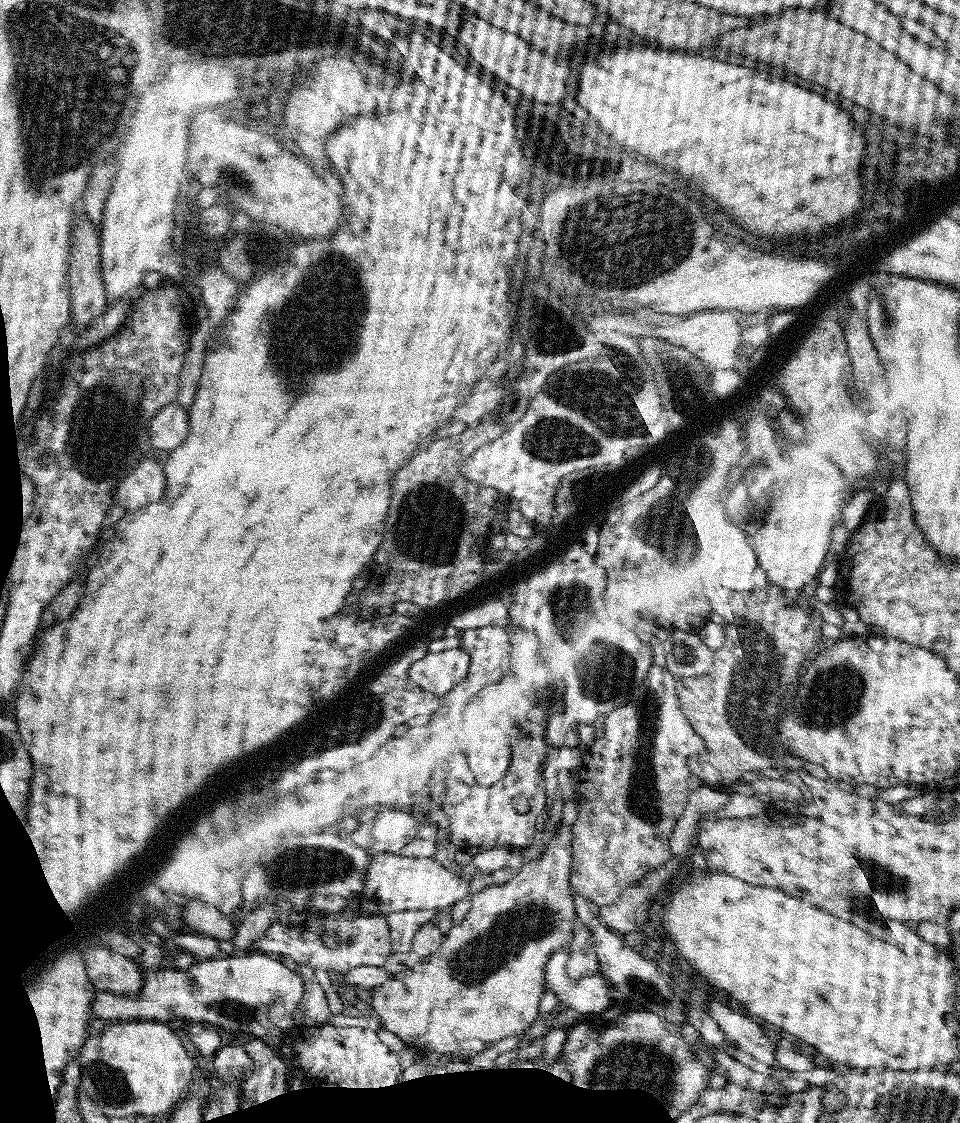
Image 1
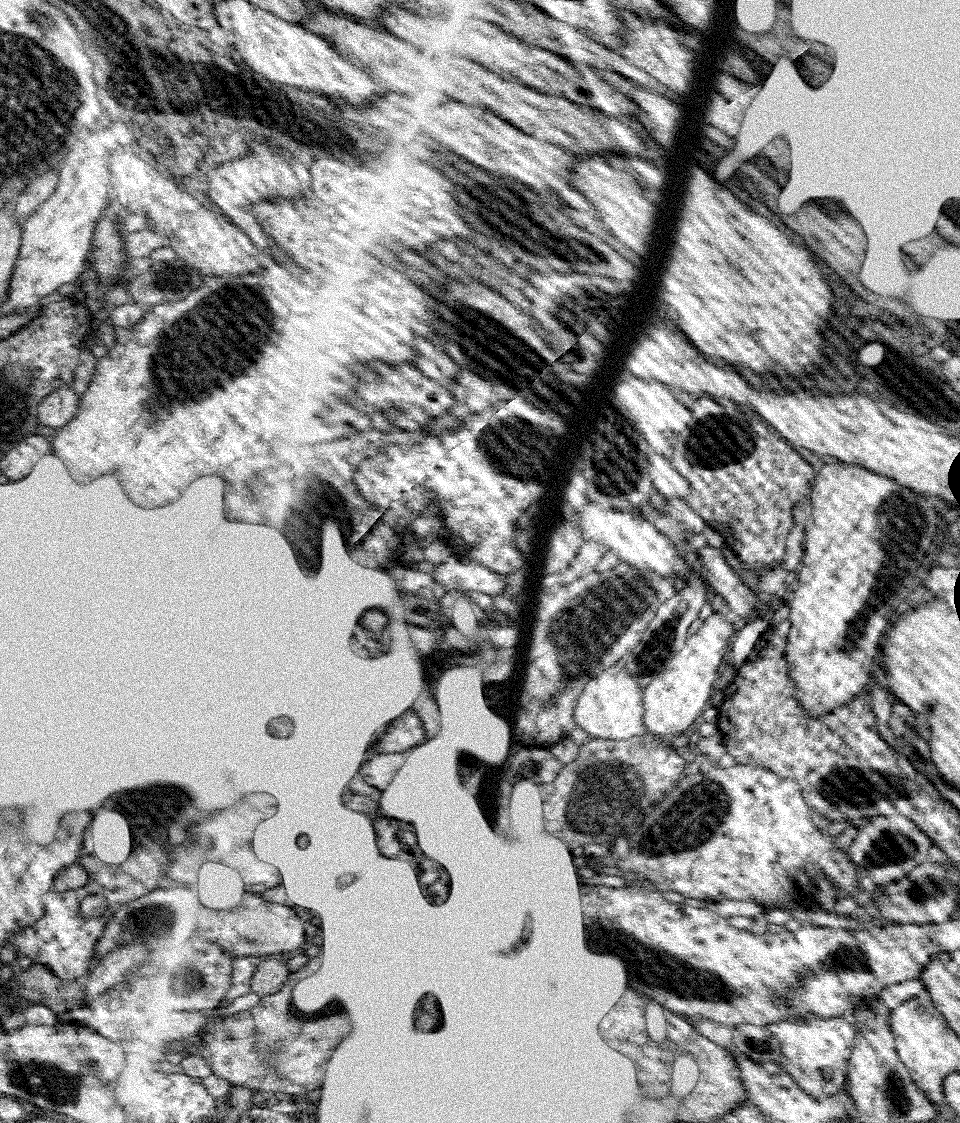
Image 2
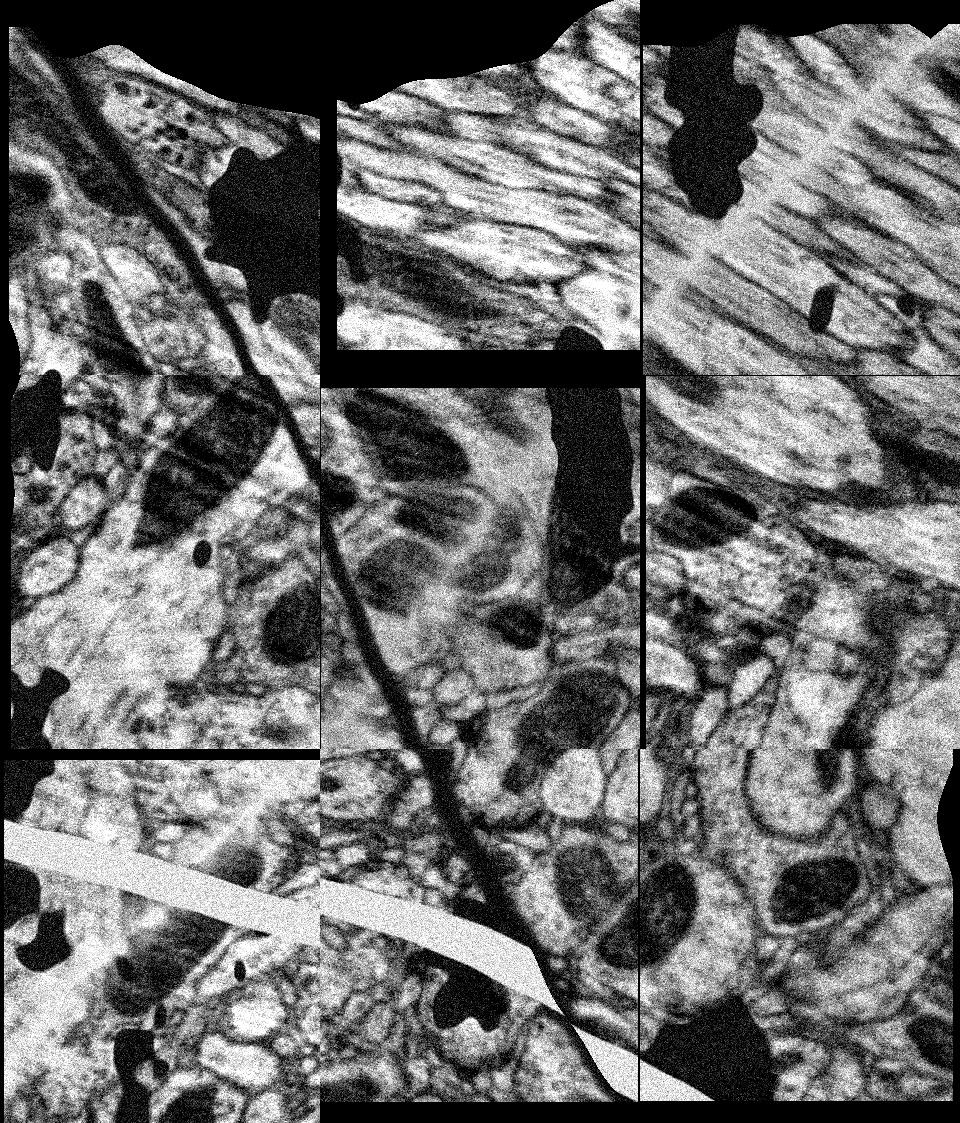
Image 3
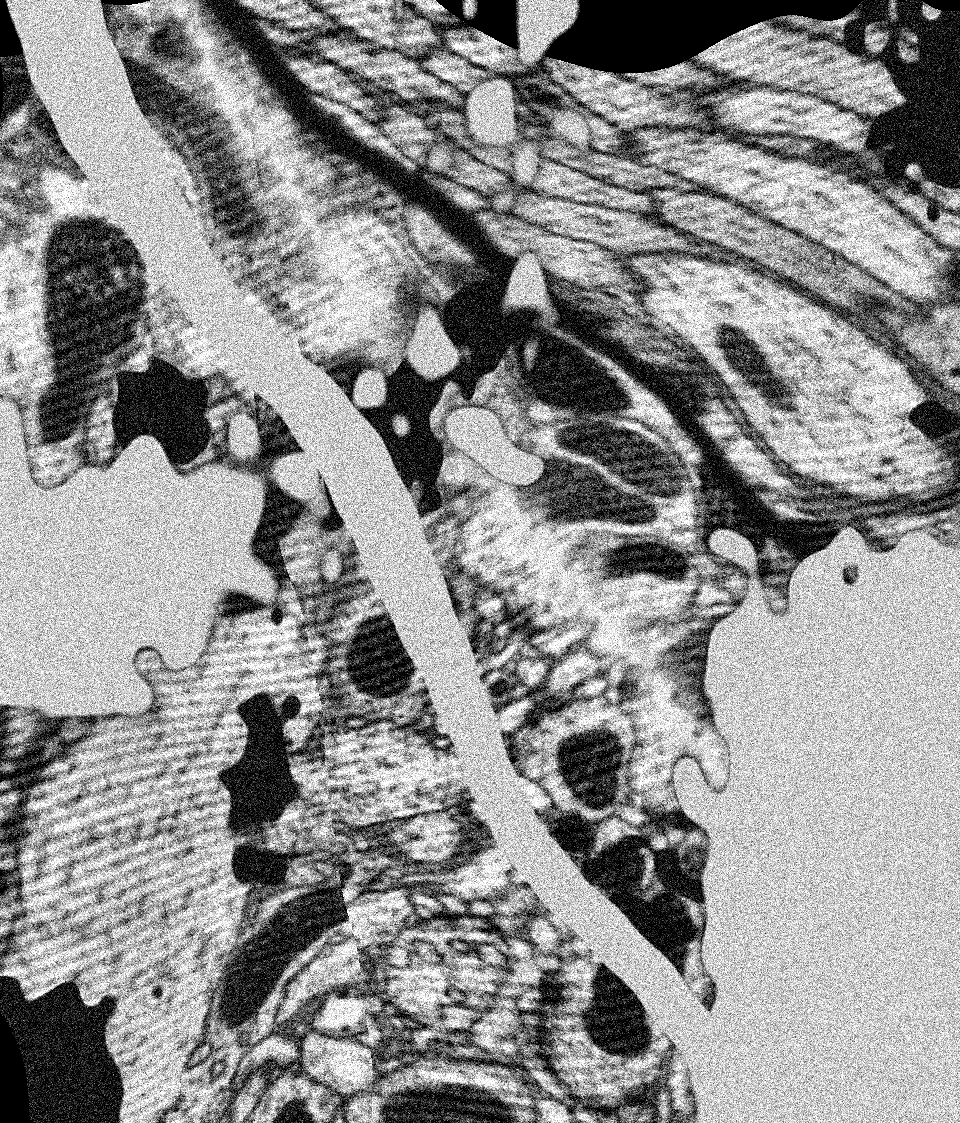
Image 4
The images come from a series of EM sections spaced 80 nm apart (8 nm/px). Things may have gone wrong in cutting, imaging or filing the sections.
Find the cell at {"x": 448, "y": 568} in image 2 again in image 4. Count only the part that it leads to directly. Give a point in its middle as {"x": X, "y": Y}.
{"x": 559, "y": 642}

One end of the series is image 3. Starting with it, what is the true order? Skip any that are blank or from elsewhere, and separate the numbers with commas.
3, 4, 2, 1

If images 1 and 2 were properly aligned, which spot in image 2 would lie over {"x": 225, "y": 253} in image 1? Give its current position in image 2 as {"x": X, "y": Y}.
{"x": 134, "y": 277}

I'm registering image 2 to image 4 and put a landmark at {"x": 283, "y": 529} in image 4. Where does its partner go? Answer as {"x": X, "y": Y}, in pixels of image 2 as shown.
{"x": 211, "y": 398}

